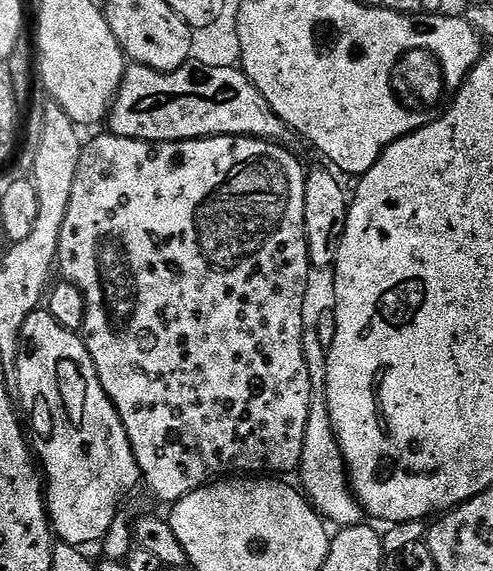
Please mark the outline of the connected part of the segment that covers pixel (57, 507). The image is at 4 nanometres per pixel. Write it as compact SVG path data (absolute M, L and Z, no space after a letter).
M37 308L28 317L26 324L22 324L18 379L21 389L19 401L28 409L34 450L46 479L46 509L53 535L66 546L89 548L95 542L96 545L103 543L114 520L121 513L120 501L135 488L136 482L138 486L142 475L130 444L130 436L122 424L122 416L118 416L118 408L110 396L106 396L102 380L98 380L94 360L83 337L75 330L62 328L62 324L58 324L58 320L54 320L47 309Z

